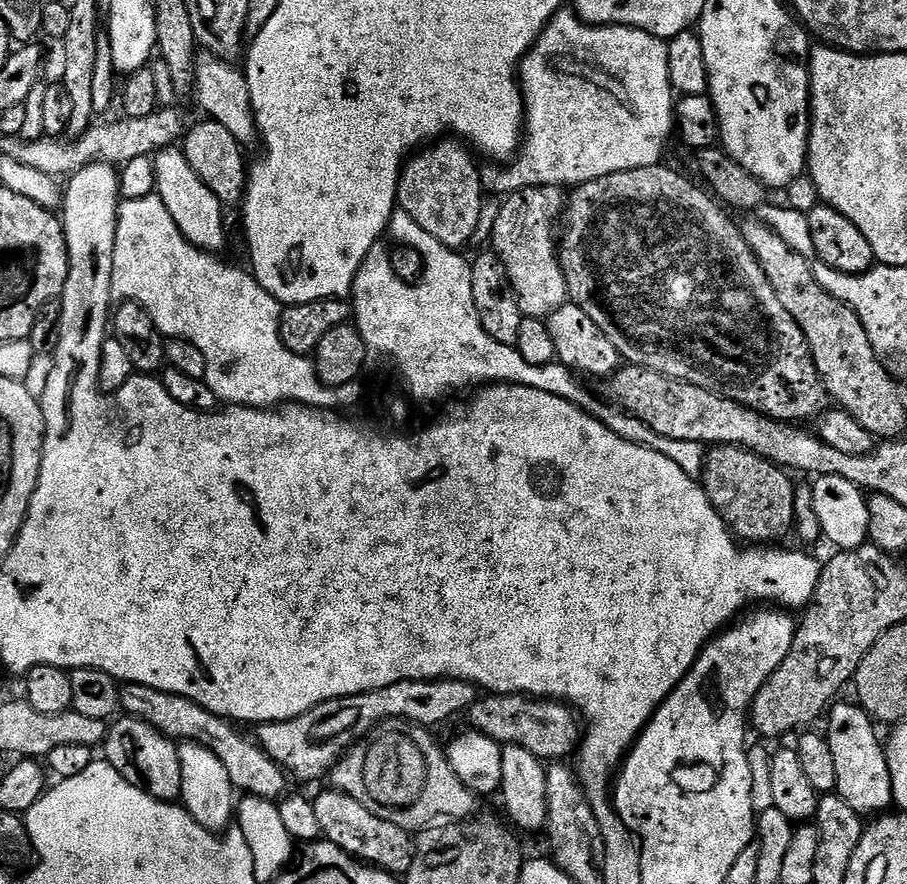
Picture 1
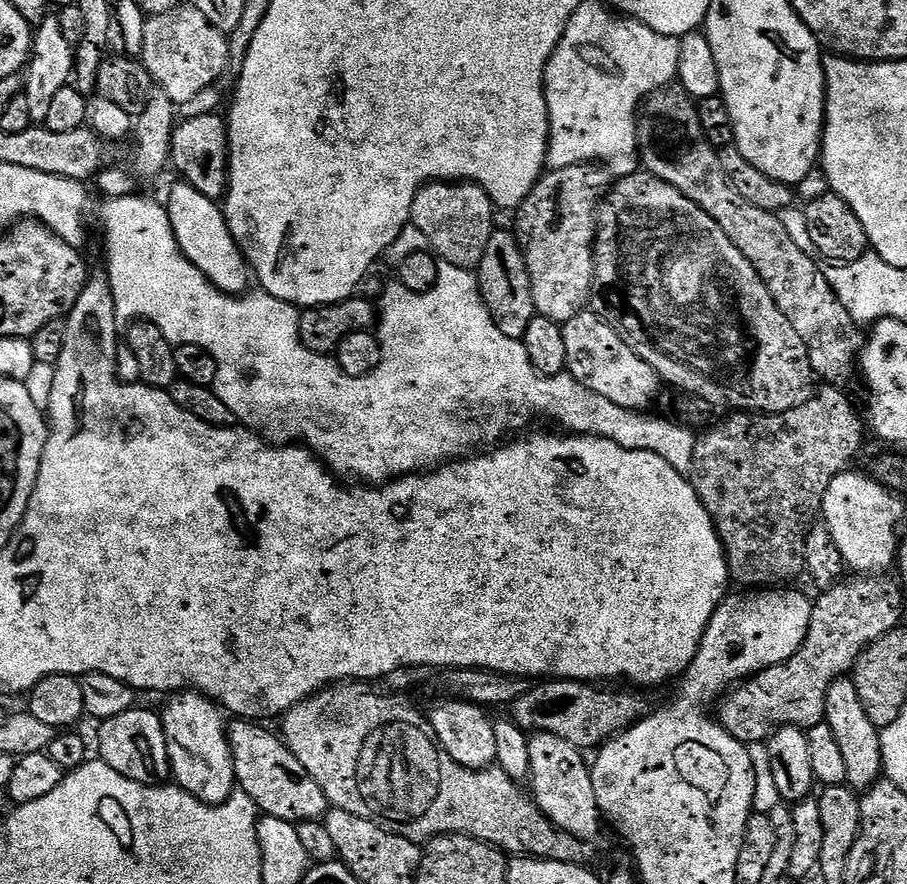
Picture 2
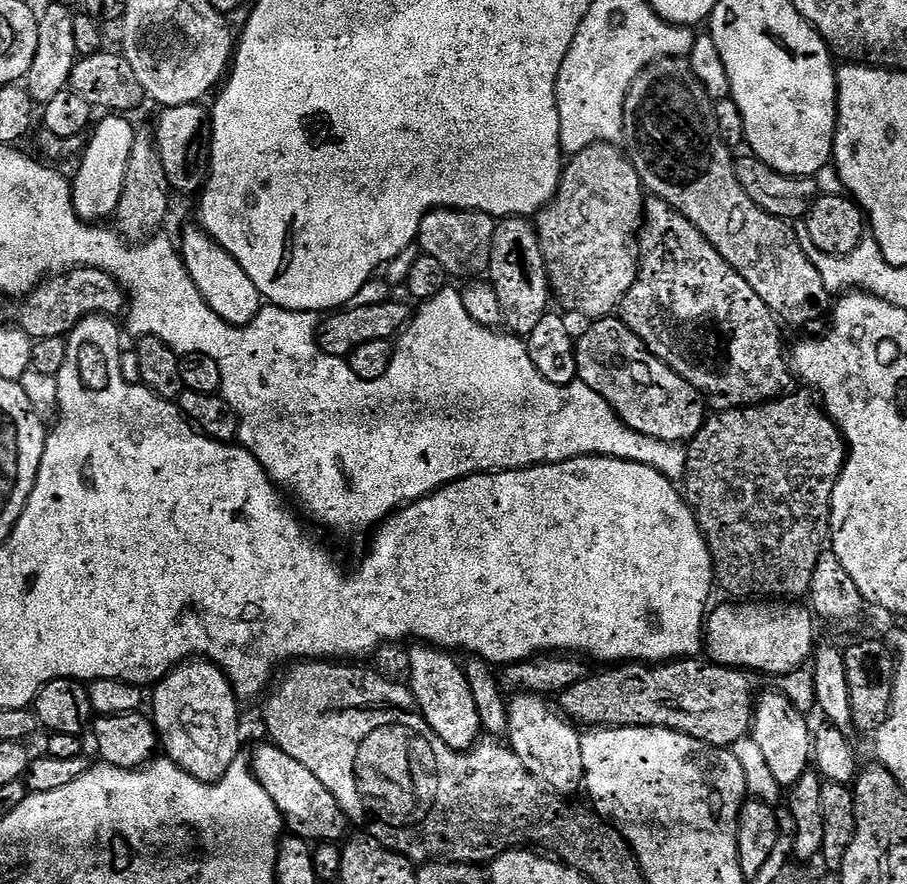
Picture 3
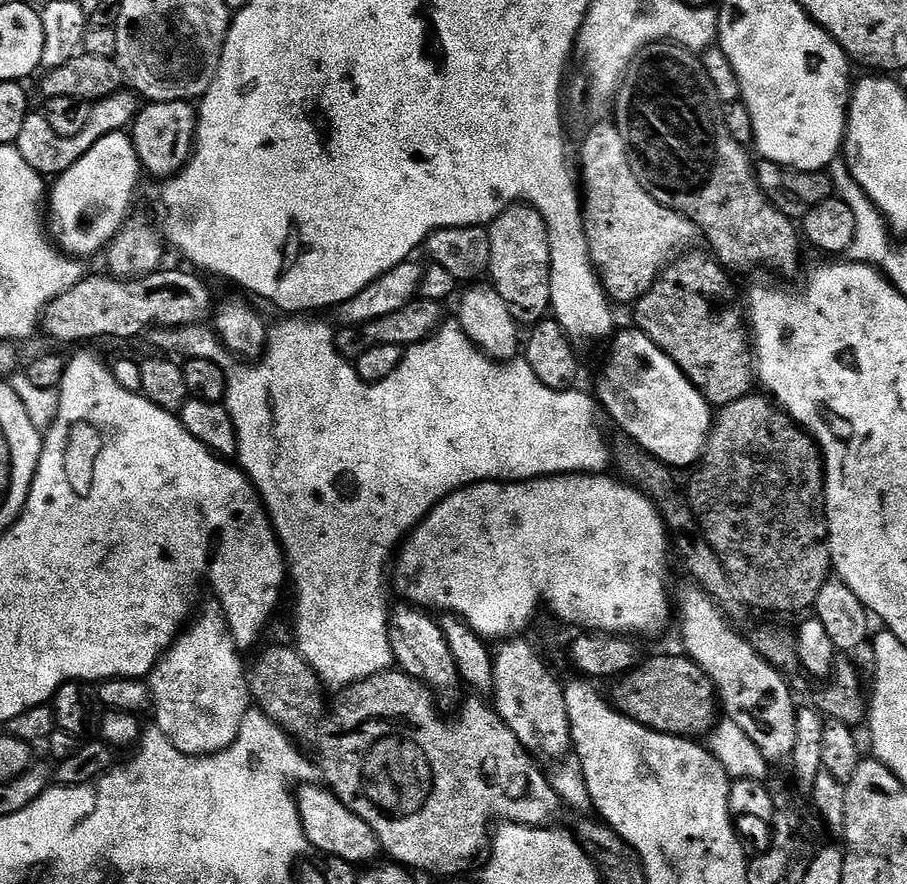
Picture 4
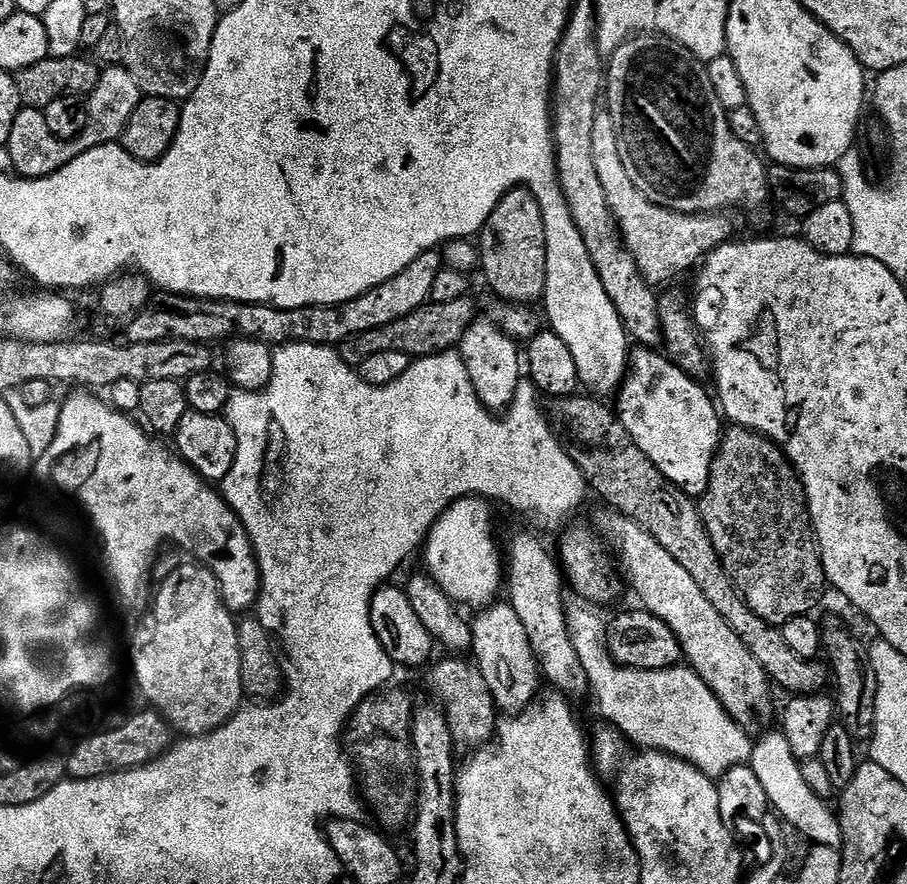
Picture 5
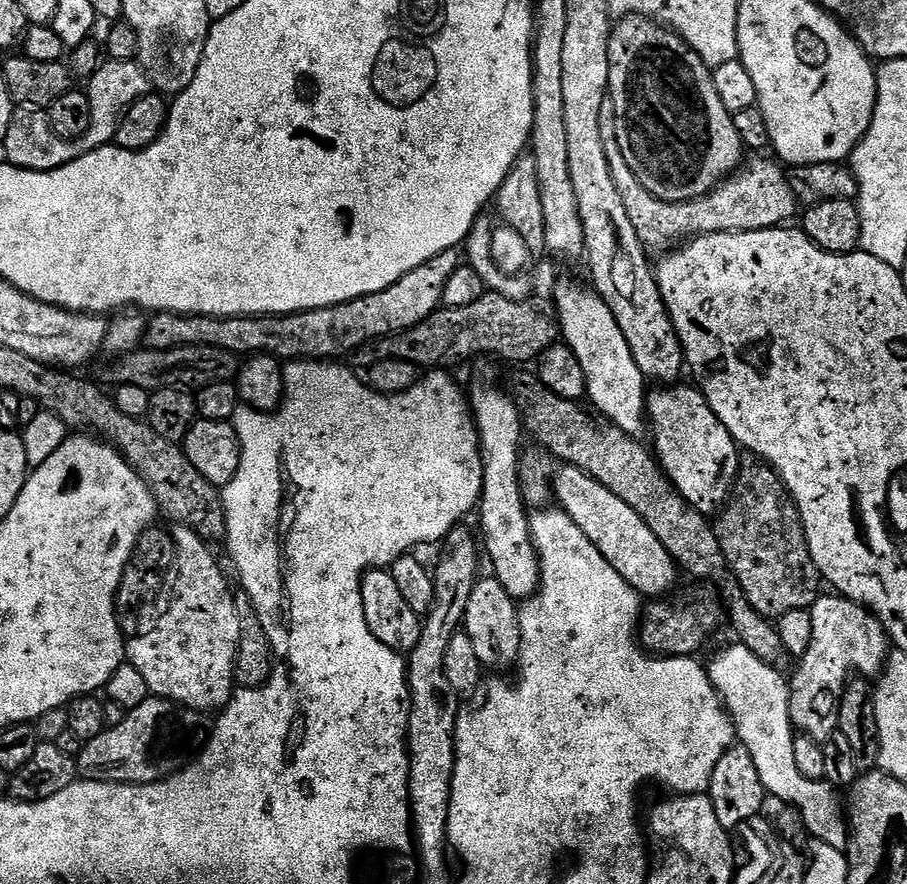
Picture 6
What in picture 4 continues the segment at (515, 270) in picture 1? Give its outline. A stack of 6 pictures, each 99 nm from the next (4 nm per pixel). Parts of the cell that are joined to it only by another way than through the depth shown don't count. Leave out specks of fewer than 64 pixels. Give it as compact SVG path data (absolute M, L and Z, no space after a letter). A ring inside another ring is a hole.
M615 123L596 124L589 130L588 137L580 148L578 176L582 181L584 233L588 239L588 253L592 255L592 266L596 269L609 297L617 305L631 305L652 288L652 283L673 260L683 257L691 249L688 247L698 240L698 229L685 216L679 216L674 210L663 208L645 190L642 182L638 182L634 170L630 170L626 146L622 142L622 134L618 134Z

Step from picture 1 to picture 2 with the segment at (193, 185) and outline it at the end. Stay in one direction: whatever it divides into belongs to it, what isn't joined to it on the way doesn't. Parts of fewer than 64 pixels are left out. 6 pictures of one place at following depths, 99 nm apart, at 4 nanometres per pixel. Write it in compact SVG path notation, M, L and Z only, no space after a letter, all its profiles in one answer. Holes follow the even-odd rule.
M183 182L176 183L168 192L166 207L170 226L174 230L174 238L180 247L180 253L194 266L198 266L198 270L212 283L212 287L217 288L220 292L227 292L230 296L238 296L249 291L250 269L248 261L244 259L244 255L236 244L236 239L230 234L228 223L224 218L223 207L217 201L206 198L206 194L198 194L198 190L194 190L194 186Z

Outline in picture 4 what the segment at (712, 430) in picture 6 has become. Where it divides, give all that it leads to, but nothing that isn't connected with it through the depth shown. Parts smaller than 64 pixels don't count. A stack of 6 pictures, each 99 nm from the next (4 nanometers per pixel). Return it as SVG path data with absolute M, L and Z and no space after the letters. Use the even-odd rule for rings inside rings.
M629 326L625 332L619 332L611 337L607 345L608 357L605 358L604 369L596 380L595 395L603 411L605 408L612 415L613 422L624 431L621 433L649 456L673 470L691 469L699 464L700 454L708 441L714 419L713 405L709 404L705 396L686 378L686 374L682 374L676 363L643 330Z

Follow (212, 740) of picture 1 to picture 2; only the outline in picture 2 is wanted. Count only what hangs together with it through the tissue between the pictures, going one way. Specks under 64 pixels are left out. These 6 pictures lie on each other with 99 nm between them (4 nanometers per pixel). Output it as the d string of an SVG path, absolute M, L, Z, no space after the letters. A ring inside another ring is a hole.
M243 718L233 719L227 725L228 746L232 751L232 765L239 791L245 792L264 816L289 822L320 820L330 808L326 794L283 739L264 727L268 726Z

